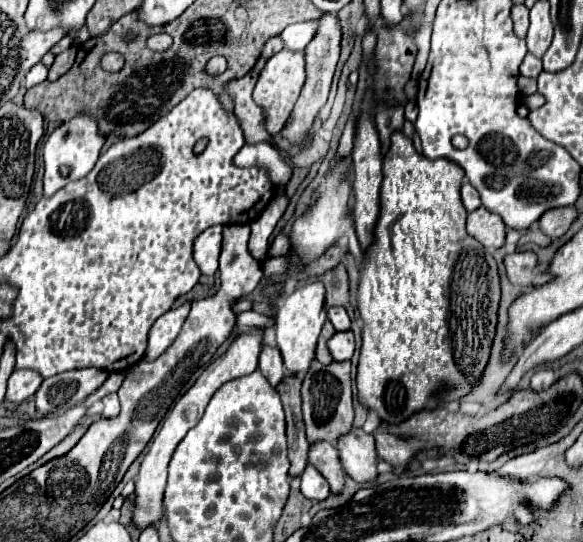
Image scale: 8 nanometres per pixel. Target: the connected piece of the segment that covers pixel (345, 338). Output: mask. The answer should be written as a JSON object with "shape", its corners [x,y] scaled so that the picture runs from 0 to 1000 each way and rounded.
{"shape":[[[578,611],[564,629],[561,640],[571,655],[575,666],[595,666],[602,662],[605,648],[609,648],[609,629],[605,629],[605,614],[602,611]]]}

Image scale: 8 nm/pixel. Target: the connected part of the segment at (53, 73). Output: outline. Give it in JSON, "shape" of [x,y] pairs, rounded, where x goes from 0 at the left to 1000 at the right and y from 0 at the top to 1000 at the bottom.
{"shape":[[[118,89],[94,105],[84,127],[81,148],[91,151],[110,138],[125,120],[130,107],[132,90]]]}

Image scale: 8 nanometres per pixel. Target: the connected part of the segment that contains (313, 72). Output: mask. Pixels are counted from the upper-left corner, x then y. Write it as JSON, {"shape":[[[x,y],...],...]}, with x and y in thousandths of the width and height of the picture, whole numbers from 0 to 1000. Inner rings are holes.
{"shape":[[[554,24],[540,39],[547,39],[547,54],[523,90],[523,120],[530,120],[530,138],[527,138],[523,157],[516,164],[516,175],[506,190],[506,201],[496,216],[499,231],[492,227],[482,238],[482,253],[492,256],[503,268],[520,268],[523,264],[523,256],[530,249],[530,238],[533,238],[533,231],[544,216],[544,201],[561,190],[561,175],[564,175],[564,164],[568,164],[568,146],[571,146],[571,135],[575,135],[575,120],[581,113],[581,90],[585,90],[585,39],[581,39],[581,31],[571,28],[571,24]]]}

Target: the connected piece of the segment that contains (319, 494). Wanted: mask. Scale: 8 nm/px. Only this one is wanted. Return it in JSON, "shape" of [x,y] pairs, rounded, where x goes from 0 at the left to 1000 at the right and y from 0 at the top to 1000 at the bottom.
{"shape":[[[527,858],[520,876],[516,876],[516,910],[527,921],[547,921],[547,924],[564,913],[561,887],[554,884],[554,876],[537,858]]]}

